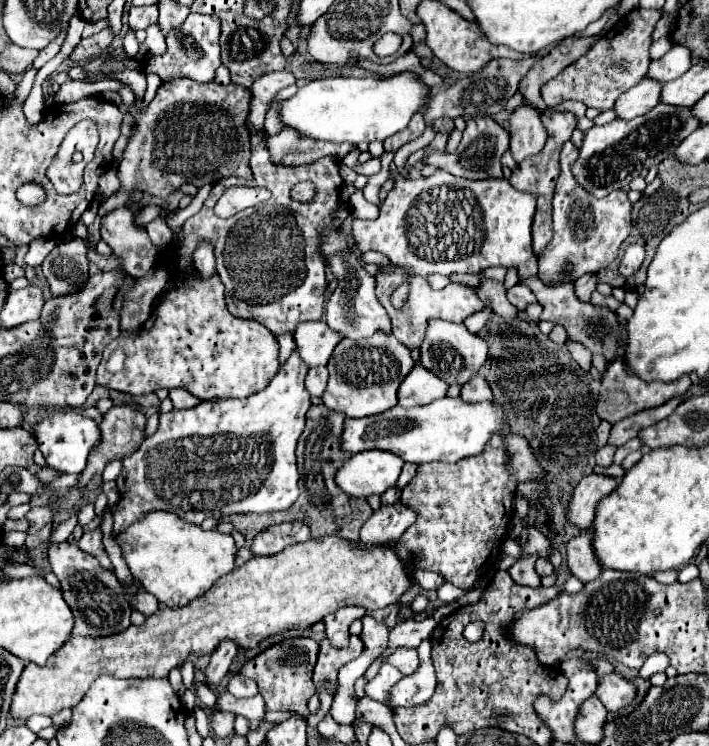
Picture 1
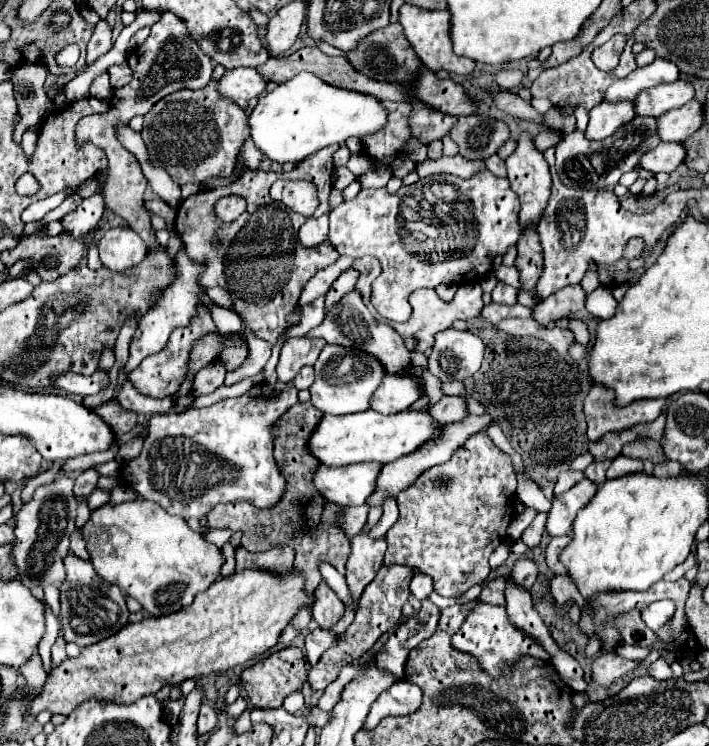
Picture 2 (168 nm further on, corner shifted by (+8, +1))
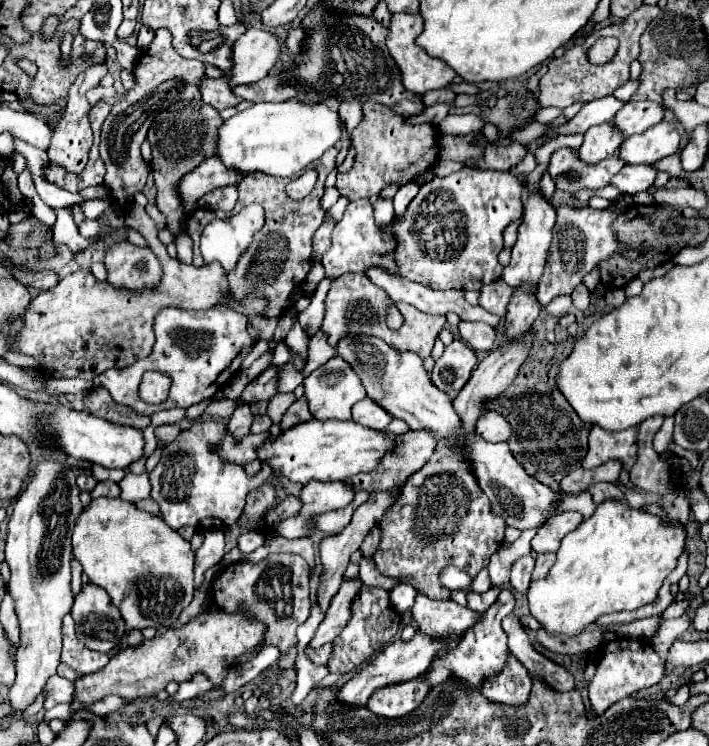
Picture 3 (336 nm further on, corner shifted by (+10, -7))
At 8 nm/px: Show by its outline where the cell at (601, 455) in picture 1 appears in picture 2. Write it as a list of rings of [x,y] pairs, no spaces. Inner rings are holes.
[[[610,460],[590,464],[590,466],[584,470],[584,476],[590,478],[594,484],[604,484],[604,482],[606,482],[606,470],[608,470],[608,466],[610,466]]]

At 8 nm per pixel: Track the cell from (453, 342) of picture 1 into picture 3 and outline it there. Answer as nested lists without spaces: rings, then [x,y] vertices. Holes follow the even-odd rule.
[[[454,340],[444,348],[440,360],[436,360],[432,370],[432,382],[442,392],[456,396],[476,368],[476,352],[462,340]]]

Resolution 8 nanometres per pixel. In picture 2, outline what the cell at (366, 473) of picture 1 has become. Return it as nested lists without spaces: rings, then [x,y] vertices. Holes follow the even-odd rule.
[[[362,462],[342,468],[320,466],[314,474],[314,484],[320,496],[338,506],[360,506],[374,492],[382,464]]]

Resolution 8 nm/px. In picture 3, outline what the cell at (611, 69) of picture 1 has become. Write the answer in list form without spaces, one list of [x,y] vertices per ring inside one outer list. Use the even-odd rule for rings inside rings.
[[[642,4],[638,10],[634,10],[630,16],[626,16],[620,24],[608,24],[600,30],[594,30],[590,36],[586,36],[582,40],[582,44],[576,44],[574,48],[566,50],[564,56],[560,58],[552,58],[548,62],[548,72],[540,78],[540,94],[538,94],[538,102],[542,108],[546,106],[556,106],[556,108],[566,108],[572,106],[576,102],[590,102],[602,96],[612,94],[616,88],[620,88],[622,84],[626,84],[626,80],[630,78],[630,64],[634,58],[638,58],[640,54],[640,36],[646,30],[646,26],[660,14],[658,6],[648,6]],[[602,36],[616,36],[620,38],[620,48],[616,52],[616,56],[612,58],[612,62],[604,64],[604,66],[594,66],[588,62],[588,48]]]

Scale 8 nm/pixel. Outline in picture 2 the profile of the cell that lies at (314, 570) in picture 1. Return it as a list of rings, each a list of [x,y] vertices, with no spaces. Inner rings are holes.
[[[244,570],[220,578],[206,592],[200,592],[192,606],[160,618],[148,616],[142,622],[126,624],[118,634],[82,648],[78,658],[66,658],[52,670],[40,696],[32,700],[30,714],[36,716],[42,710],[70,714],[90,698],[132,704],[186,678],[222,674],[234,666],[244,666],[270,650],[292,616],[308,604],[314,604],[314,598],[306,598],[304,578],[298,570],[288,576]]]

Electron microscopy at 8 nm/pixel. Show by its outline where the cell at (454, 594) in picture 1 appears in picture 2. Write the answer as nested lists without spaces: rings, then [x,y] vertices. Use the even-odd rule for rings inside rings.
[[[416,574],[416,576],[410,580],[410,592],[412,592],[418,600],[428,598],[428,594],[432,592],[430,576],[426,576],[426,574]]]

